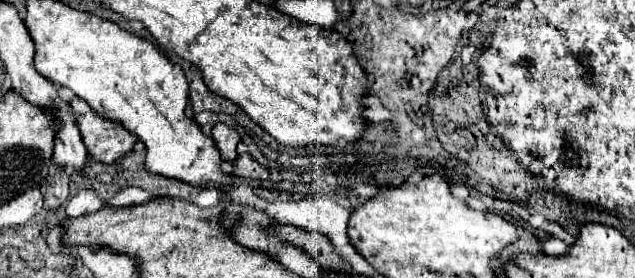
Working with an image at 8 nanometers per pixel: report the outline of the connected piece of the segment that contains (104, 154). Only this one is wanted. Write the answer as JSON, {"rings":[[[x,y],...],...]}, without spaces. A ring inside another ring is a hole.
{"rings":[[[73,98],[71,108],[75,112],[83,144],[87,146],[87,152],[93,160],[113,164],[123,158],[137,142],[135,134],[125,130],[121,124],[95,114],[95,110],[91,110],[85,100]]]}

